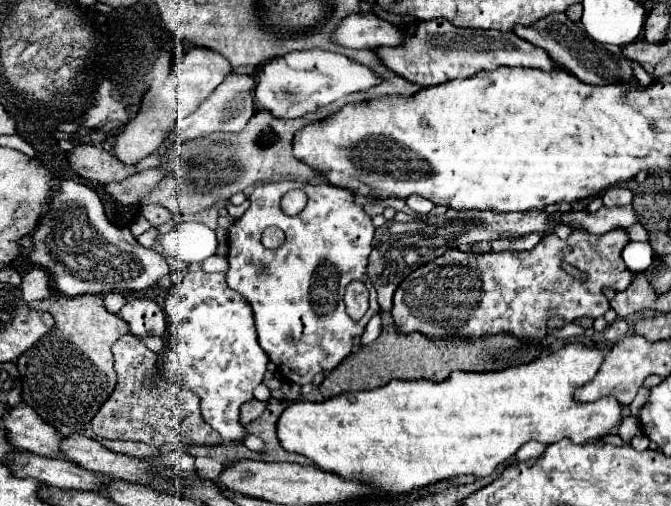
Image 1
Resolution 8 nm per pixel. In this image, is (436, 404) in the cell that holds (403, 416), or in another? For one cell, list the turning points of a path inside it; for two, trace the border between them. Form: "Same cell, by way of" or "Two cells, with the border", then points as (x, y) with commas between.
Same cell, by way of (422, 414)

